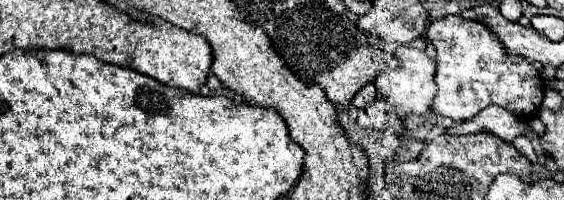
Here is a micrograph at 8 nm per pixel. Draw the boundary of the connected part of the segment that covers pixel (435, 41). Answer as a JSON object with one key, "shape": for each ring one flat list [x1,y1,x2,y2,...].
{"shape":[[445,16,429,26,427,38,437,50,437,94,431,112,465,122,483,108,497,104,519,120,529,122,541,108,545,84,539,78,539,70,527,58,505,52,501,40,481,22,465,20,463,16]]}

